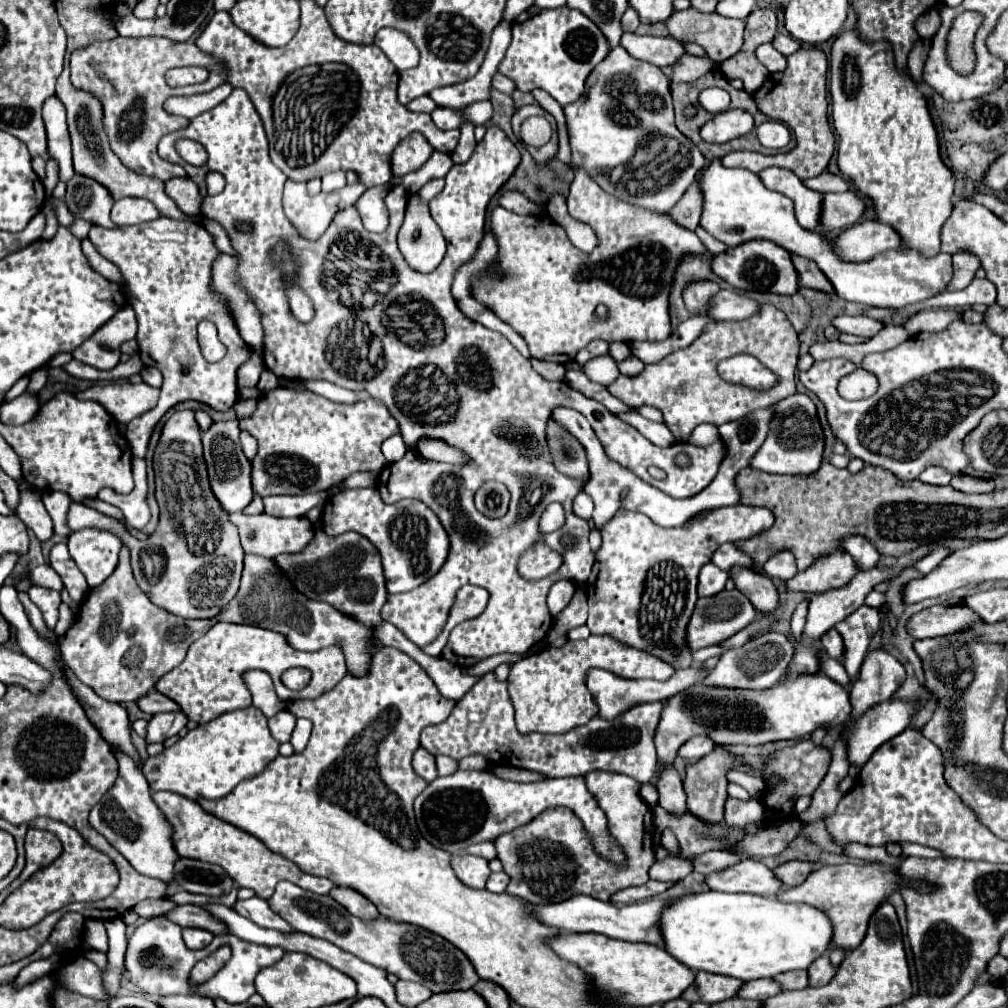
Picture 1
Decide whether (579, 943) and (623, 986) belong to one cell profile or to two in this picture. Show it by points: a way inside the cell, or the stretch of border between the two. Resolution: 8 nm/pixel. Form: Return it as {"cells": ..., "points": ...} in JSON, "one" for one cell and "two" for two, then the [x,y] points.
{"cells":"one","points":[[597,954],[617,981]]}

